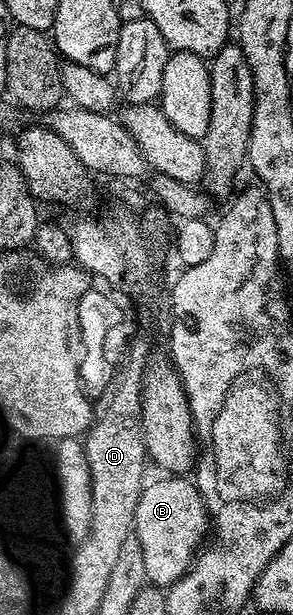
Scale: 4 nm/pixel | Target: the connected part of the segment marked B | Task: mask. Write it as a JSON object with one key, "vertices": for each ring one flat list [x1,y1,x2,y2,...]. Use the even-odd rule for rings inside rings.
{"vertices":[[161,476,158,482,150,481,142,489,135,516,133,517,133,528,137,534,140,545,143,548,144,567,148,581,157,588,168,588,174,586,177,581,185,575,189,567,193,565,211,530,211,519,209,509,205,507,205,501,197,490,196,481,185,476]]}

